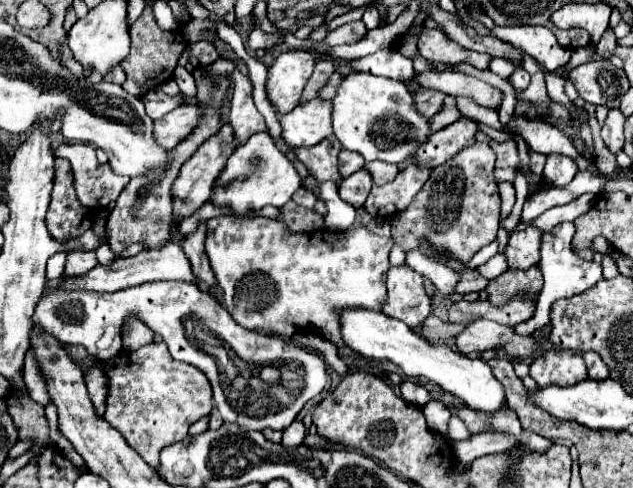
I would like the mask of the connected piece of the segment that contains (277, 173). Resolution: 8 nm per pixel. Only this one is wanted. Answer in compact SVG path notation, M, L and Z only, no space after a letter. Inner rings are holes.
M259 132L233 150L225 168L219 172L217 180L213 182L213 194L209 202L217 208L229 208L233 210L233 214L243 216L253 210L261 210L263 206L269 204L277 208L285 206L299 186L301 186L301 176L297 174L295 166L275 146L269 132ZM235 164L241 164L237 172L235 172Z

